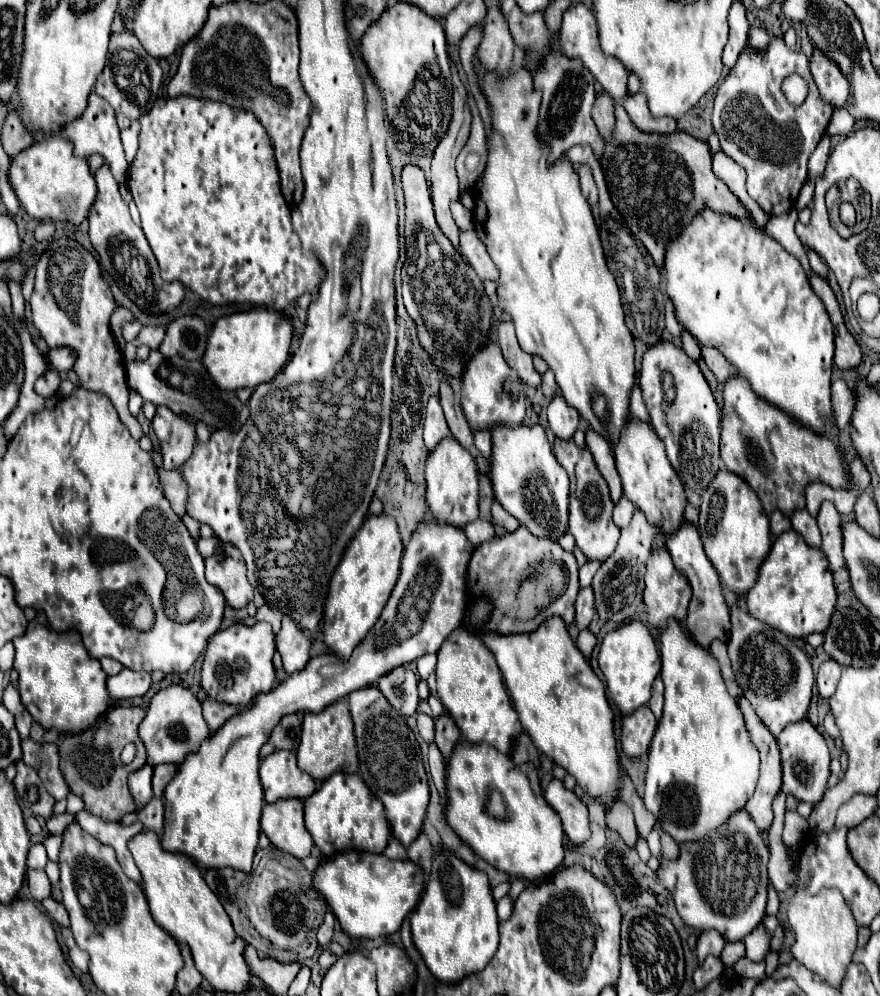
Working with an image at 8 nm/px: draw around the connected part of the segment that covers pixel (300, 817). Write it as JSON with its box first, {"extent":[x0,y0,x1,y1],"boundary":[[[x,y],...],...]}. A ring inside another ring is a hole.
{"extent":[260,798,312,858],"boundary":[[[296,798],[278,800],[262,808],[260,828],[268,836],[270,844],[296,858],[312,854],[312,836],[304,826],[304,804]]]}

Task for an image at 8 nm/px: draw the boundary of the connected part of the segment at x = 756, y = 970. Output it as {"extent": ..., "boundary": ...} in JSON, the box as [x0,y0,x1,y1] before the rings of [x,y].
{"extent":[734,958,764,980],"boundary":[[[740,958],[734,966],[734,972],[742,978],[756,978],[756,980],[764,980],[764,962],[754,962],[750,958]]]}

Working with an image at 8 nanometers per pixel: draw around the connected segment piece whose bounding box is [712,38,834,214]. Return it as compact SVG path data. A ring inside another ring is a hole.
M774 38L764 52L744 52L736 66L730 70L730 74L718 84L716 96L714 96L714 110L712 110L712 126L714 132L720 138L720 148L724 154L728 154L732 160L736 160L740 166L744 166L746 176L752 176L752 180L746 180L748 194L752 196L754 202L760 204L760 208L768 214L784 214L788 212L796 198L798 192L806 180L806 162L810 152L816 148L820 142L830 118L832 118L832 106L820 96L816 82L812 80L812 74L808 70L808 56L804 52L788 50L782 38ZM790 72L802 74L802 78L808 82L810 92L808 98L802 106L790 106L780 90L780 84L784 76ZM764 176L784 176L780 184L764 184Z

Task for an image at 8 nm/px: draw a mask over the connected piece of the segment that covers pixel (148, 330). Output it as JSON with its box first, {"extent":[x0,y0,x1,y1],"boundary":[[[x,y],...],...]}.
{"extent":[130,326,164,350],"boundary":[[[142,326],[142,330],[138,332],[136,340],[130,344],[132,348],[138,348],[140,344],[146,344],[150,350],[158,350],[160,344],[164,340],[164,330],[156,328],[156,326]]]}

